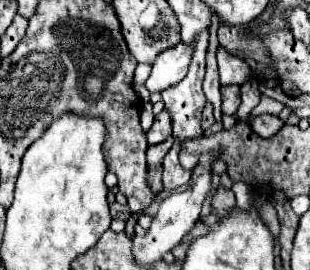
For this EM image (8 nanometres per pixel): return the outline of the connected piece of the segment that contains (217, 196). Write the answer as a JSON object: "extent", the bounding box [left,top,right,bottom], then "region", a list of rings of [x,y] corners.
{"extent":[212,187,236,211],"region":[[[218,187],[212,195],[212,207],[218,209],[218,211],[228,211],[236,205],[236,199],[234,199],[234,191],[232,189],[226,189],[226,187]]]}

